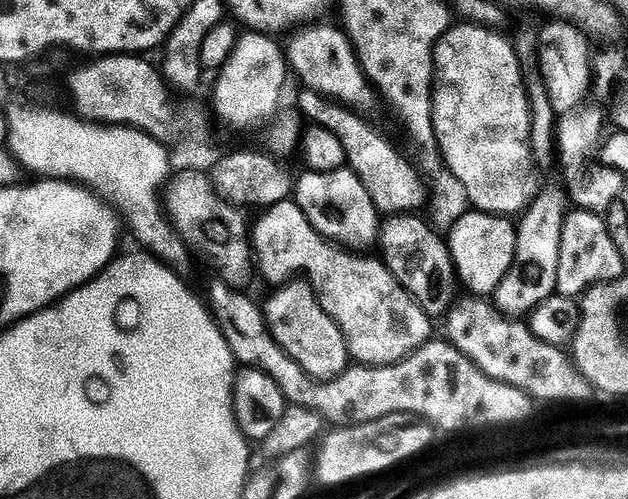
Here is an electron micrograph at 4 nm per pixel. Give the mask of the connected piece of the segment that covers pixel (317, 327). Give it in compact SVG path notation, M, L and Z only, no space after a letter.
M289 281L263 304L264 317L268 321L268 330L272 332L274 341L307 375L317 381L337 379L350 366L348 346L334 321L317 302L312 287L306 281Z

